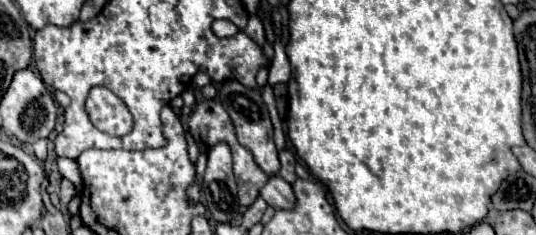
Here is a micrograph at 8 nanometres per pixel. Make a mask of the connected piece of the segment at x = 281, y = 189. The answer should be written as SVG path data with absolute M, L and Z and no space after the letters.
M278 175L268 179L268 183L260 189L260 197L274 209L292 209L296 205L296 195L292 191L292 185L280 179Z

